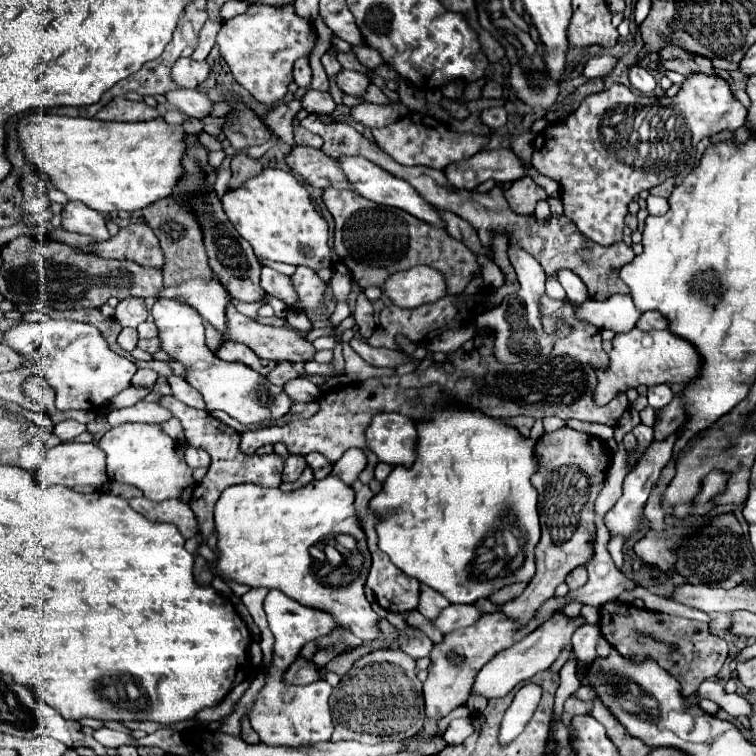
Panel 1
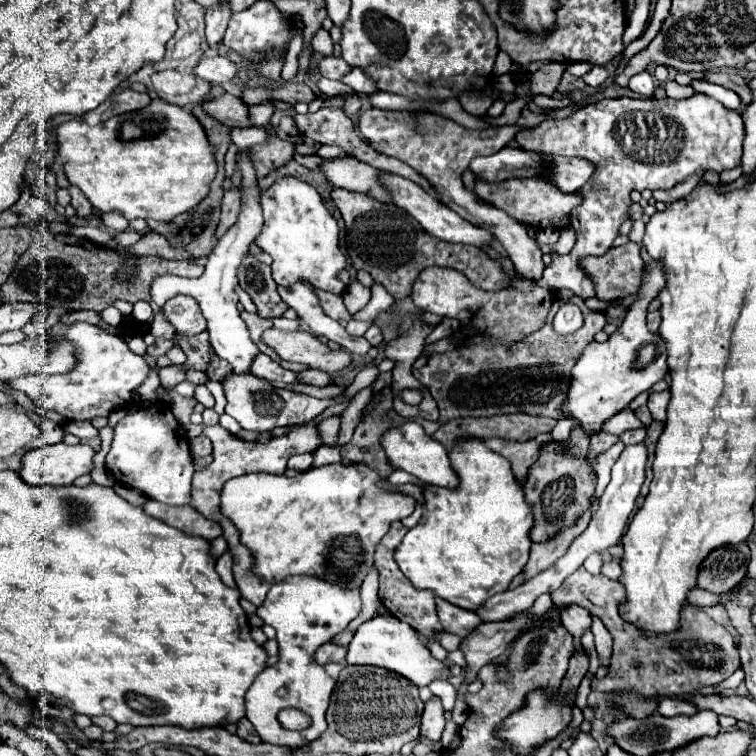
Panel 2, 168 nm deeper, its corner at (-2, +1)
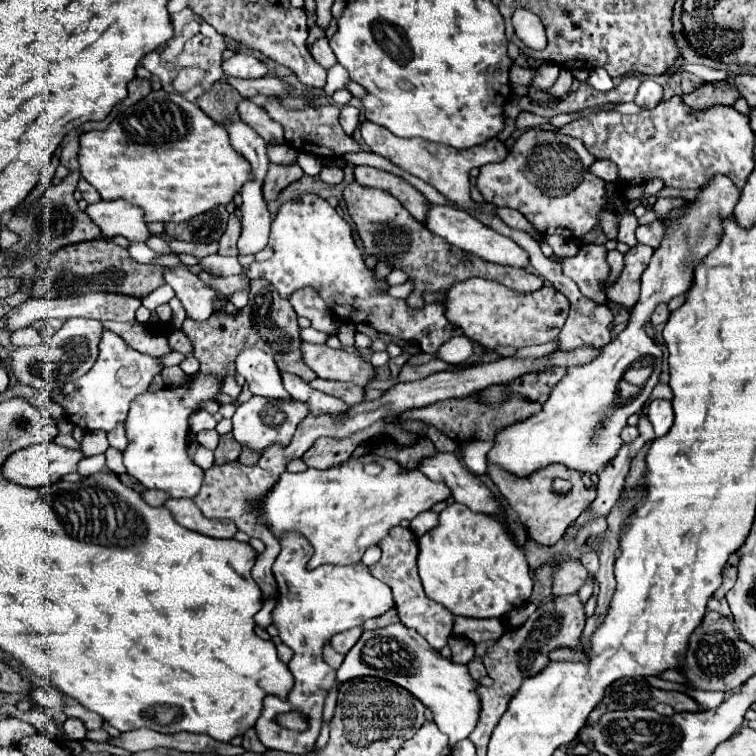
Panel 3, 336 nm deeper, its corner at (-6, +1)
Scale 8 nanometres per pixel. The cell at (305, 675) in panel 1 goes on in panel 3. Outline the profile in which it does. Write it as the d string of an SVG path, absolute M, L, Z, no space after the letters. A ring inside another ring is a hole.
M356 626L356 628L350 628L350 630L346 630L346 632L334 634L334 636L330 638L330 644L332 644L332 648L338 650L340 654L346 654L346 652L358 642L358 638L362 636L362 632L364 632L364 628L362 628L362 626Z

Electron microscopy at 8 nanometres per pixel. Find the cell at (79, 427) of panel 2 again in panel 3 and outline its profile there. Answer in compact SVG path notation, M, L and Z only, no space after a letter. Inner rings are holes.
M109 447L105 452L107 467L118 475L126 474L126 468L123 465L122 453L113 447Z

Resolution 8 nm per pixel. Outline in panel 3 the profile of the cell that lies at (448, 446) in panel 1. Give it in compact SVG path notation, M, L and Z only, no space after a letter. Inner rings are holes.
M454 502L440 514L440 524L418 542L422 586L428 598L448 608L454 616L502 618L524 606L532 596L534 582L528 572L528 560L500 518L476 514Z

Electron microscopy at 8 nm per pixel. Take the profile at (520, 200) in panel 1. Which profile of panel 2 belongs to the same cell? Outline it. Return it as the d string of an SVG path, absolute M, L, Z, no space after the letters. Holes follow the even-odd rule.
M510 178L506 182L498 182L498 184L488 184L488 182L478 180L474 192L484 202L492 202L496 208L504 210L512 218L516 218L520 222L528 222L538 230L546 228L548 224L554 224L556 228L568 226L570 210L576 208L576 204L580 204L580 198L576 194L564 194L560 190L554 190L552 184L548 184L546 180L540 180L540 178Z

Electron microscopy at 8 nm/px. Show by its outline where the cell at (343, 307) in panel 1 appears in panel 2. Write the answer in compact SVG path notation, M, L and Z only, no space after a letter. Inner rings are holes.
M352 282L342 296L344 296L344 304L346 304L348 312L356 314L358 310L362 310L368 304L370 288L364 288L360 282Z

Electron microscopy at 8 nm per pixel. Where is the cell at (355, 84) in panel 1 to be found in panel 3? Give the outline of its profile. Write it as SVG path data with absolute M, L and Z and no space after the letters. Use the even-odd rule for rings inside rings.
M320 36L320 38L312 44L310 54L314 56L314 60L316 60L322 68L330 68L330 66L336 64L336 56L332 54L332 48L330 48L326 36Z

